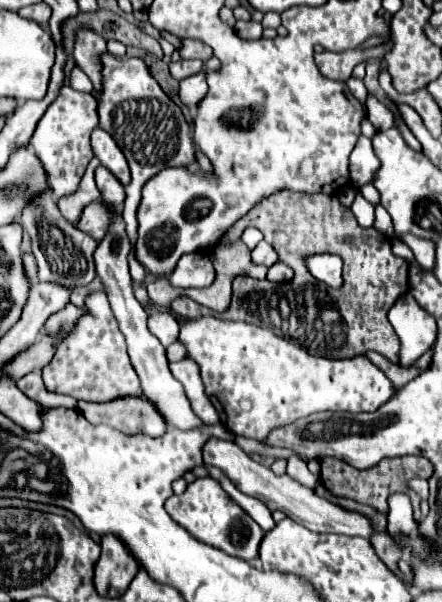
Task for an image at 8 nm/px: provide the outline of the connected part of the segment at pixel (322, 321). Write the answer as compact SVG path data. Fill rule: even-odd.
M277 192L271 198L267 198L263 204L255 206L247 218L239 220L235 224L235 228L227 230L219 242L233 242L233 238L241 238L243 230L247 226L255 226L263 232L265 242L269 242L273 248L277 248L279 260L287 262L287 266L293 268L295 278L291 282L285 284L271 284L265 282L265 290L261 284L257 282L245 282L243 276L235 278L233 282L233 300L229 304L229 308L219 314L217 318L229 318L229 320L243 320L247 324L255 324L261 328L267 328L271 332L275 332L277 336L289 340L289 342L297 342L301 344L301 348L307 350L315 350L319 356L329 356L329 358L353 358L359 354L365 354L367 350L375 350L379 354L383 354L387 360L391 362L399 362L399 338L393 330L393 326L387 320L387 312L389 308L397 302L399 296L403 296L408 291L408 274L409 264L403 258L395 256L391 252L391 242L387 240L385 234L377 232L375 228L361 228L357 224L357 220L353 218L353 212L347 206L341 206L337 196L327 196L327 194L297 194L297 192ZM281 232L285 234L283 238L283 246L275 246L275 238L279 238L281 244ZM309 254L339 254L343 261L343 270L345 270L345 284L335 290L335 288L325 288L325 286L309 286L305 282L315 282L315 278L309 274L309 270L305 268L305 258Z

